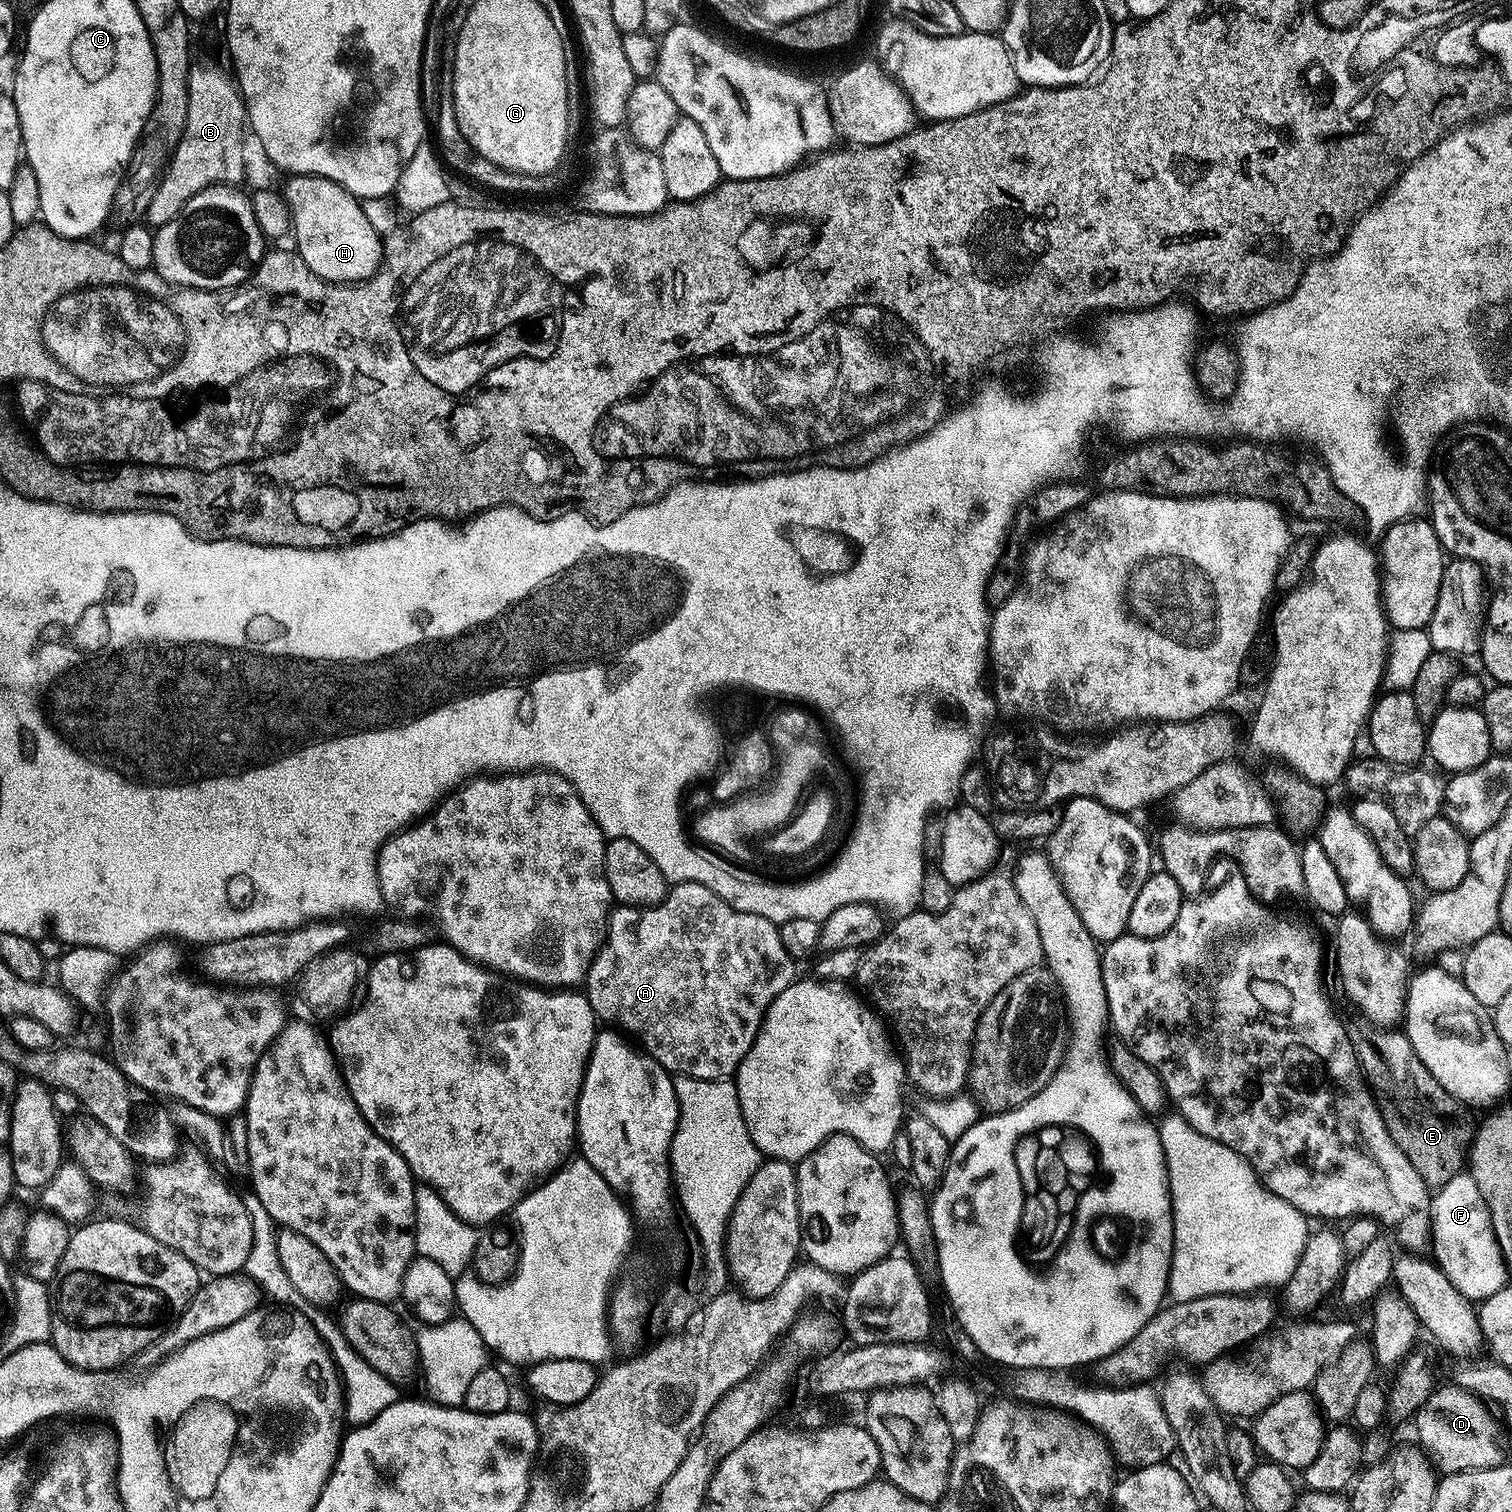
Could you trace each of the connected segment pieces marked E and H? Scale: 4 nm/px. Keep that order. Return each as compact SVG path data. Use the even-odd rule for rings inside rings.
M1370 1026L1352 1036L1352 1046L1356 1050L1356 1060L1360 1063L1360 1071L1368 1087L1372 1090L1372 1097L1376 1099L1378 1110L1382 1114L1382 1122L1386 1122L1386 1130L1394 1142L1398 1142L1398 1150L1410 1158L1410 1166L1418 1170L1418 1174L1428 1183L1429 1189L1441 1188L1450 1178L1461 1175L1465 1167L1466 1157L1470 1151L1473 1125L1468 1125L1469 1109L1459 1100L1442 1090L1442 1085L1426 1066L1422 1066L1422 1058L1414 1050L1403 1031L1392 1026Z
M295 174L289 175L287 179L284 188L282 187L282 195L290 213L290 232L293 237L296 235L294 248L304 259L306 266L310 266L310 270L314 270L314 274L318 274L323 280L355 282L372 276L380 264L382 236L371 228L361 201L335 180Z

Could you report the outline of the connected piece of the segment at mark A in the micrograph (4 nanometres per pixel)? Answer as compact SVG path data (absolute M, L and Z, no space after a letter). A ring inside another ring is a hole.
M691 880L685 884L672 884L661 904L653 904L647 908L616 906L611 909L606 939L601 943L595 958L592 959L592 965L586 977L586 985L588 984L586 995L597 1021L604 1023L605 1020L608 1023L605 1025L619 1026L629 1037L637 1036L632 1038L639 1041L648 1055L653 1056L667 1072L699 1080L726 1080L735 1077L736 1067L742 1062L742 1058L746 1058L750 1046L754 1046L756 1035L764 1025L764 1015L768 1013L769 1006L778 998L778 994L782 994L782 990L786 990L797 979L796 968L798 968L797 961L793 960L786 946L782 946L780 929L777 925L758 914L750 914L730 906L721 896L714 894L714 890L695 884Z

